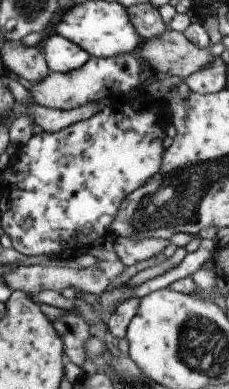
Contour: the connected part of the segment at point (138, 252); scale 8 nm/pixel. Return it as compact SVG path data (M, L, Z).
M114 238L113 252L117 256L117 260L121 260L123 266L128 267L137 262L148 260L153 253L159 254L167 244L168 240L156 238L154 241L151 239L133 240L133 238Z

